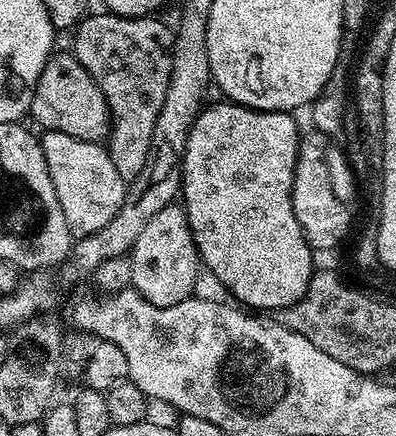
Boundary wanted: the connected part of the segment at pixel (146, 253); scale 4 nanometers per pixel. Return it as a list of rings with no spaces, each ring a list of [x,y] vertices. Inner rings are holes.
[[[171,205],[160,209],[160,213],[156,213],[148,225],[144,225],[140,237],[136,237],[136,245],[130,250],[128,258],[132,265],[130,287],[139,291],[152,305],[167,307],[191,298],[198,283],[200,260],[194,248],[186,208]]]

